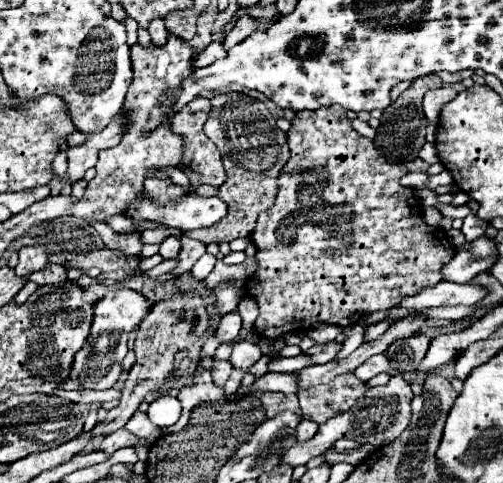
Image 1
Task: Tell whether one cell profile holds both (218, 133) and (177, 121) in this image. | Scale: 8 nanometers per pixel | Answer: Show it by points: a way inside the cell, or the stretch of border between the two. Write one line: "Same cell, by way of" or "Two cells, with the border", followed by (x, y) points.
Two cells, with the border (210, 99), (212, 109), (205, 123), (204, 132), (220, 151), (226, 171), (226, 181), (223, 185), (219, 186)

